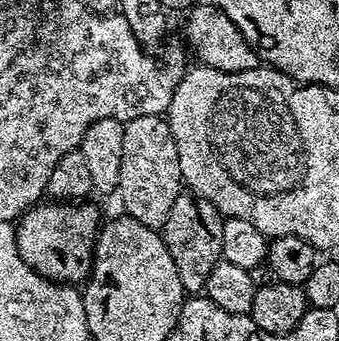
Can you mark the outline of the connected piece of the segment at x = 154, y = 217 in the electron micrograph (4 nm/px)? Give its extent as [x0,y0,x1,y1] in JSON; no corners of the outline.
[117,115,184,229]

